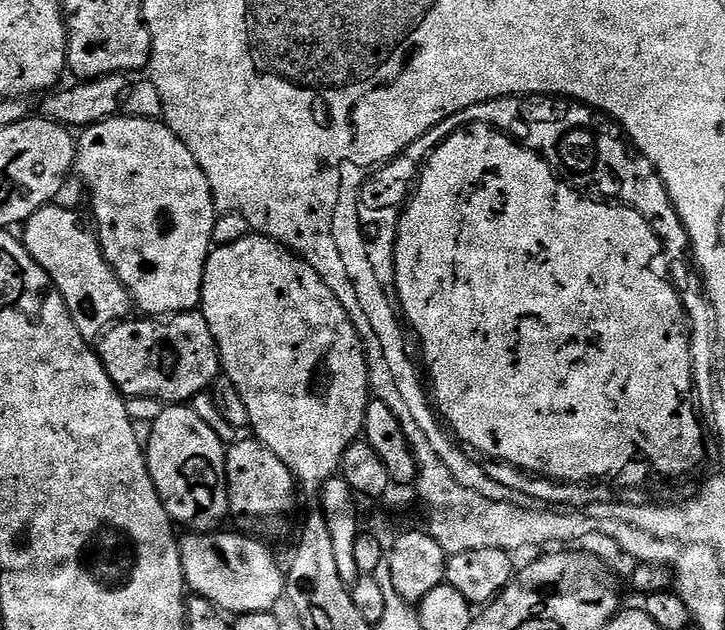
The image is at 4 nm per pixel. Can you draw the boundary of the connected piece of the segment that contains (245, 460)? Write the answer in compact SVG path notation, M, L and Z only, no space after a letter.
M255 438L237 439L227 449L223 479L226 481L231 519L236 519L241 524L241 529L261 528L264 532L272 532L279 526L280 519L292 508L292 472L267 446Z

